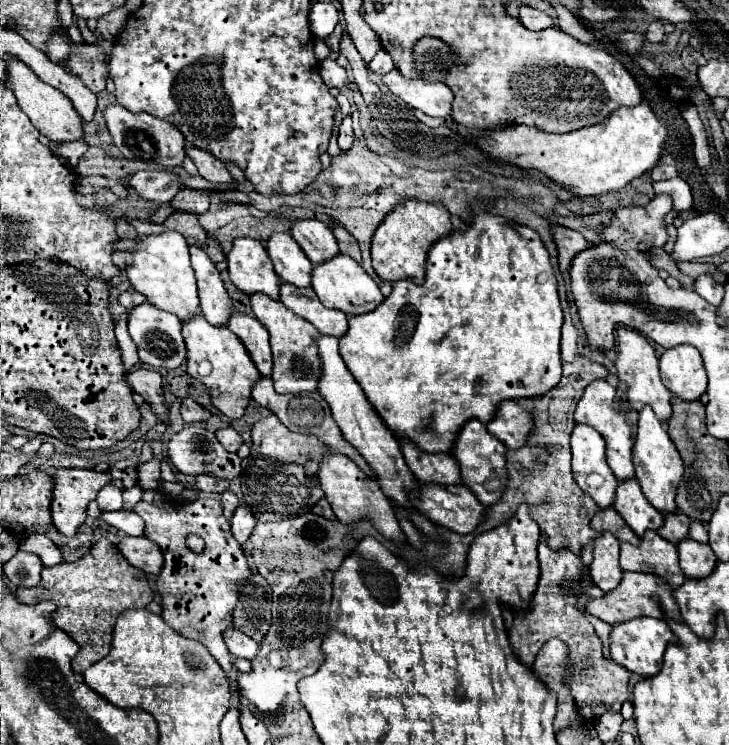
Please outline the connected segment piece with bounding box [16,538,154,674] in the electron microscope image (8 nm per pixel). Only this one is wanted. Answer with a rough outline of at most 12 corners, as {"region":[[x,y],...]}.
{"region":[[102,538],[78,562],[44,568],[24,604],[52,600],[80,646],[80,674],[110,652],[112,624],[154,592]]}

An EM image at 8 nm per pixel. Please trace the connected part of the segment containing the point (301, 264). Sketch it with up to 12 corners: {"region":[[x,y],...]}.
{"region":[[290,234],[266,250],[282,282],[310,286],[312,262]]}

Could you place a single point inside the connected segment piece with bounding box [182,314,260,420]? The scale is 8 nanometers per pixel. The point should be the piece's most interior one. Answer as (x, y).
(216, 358)

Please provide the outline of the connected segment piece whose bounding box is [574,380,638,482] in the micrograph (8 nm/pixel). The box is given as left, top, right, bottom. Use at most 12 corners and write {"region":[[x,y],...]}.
{"region":[[592,382],[574,420],[606,440],[618,482],[634,478],[638,412],[616,410],[616,388]]}

